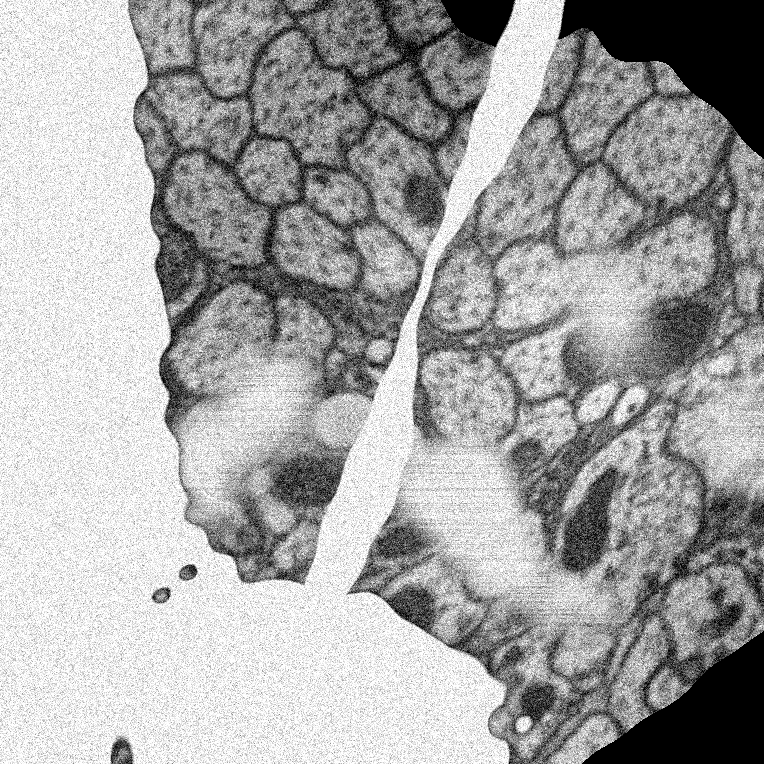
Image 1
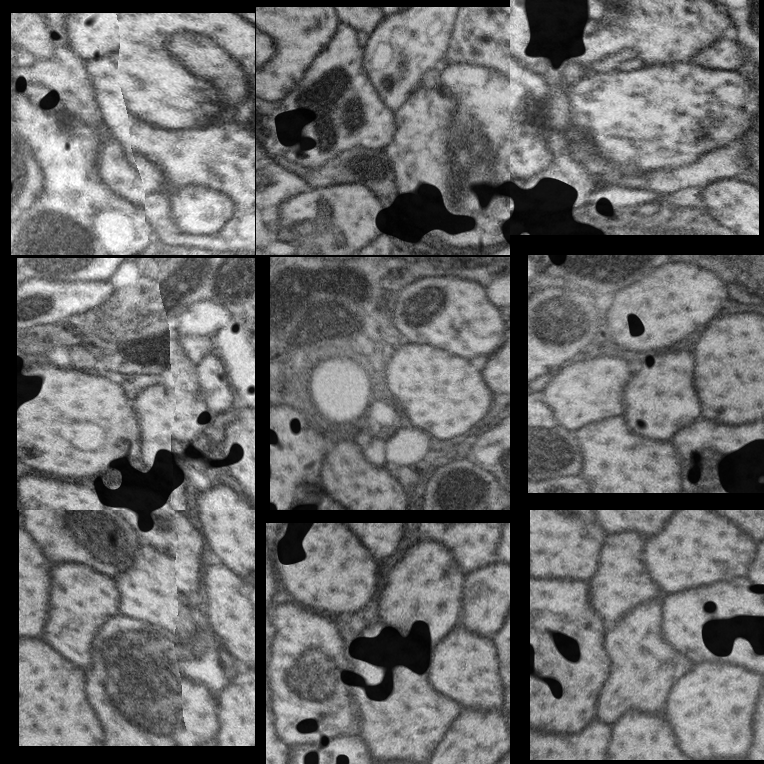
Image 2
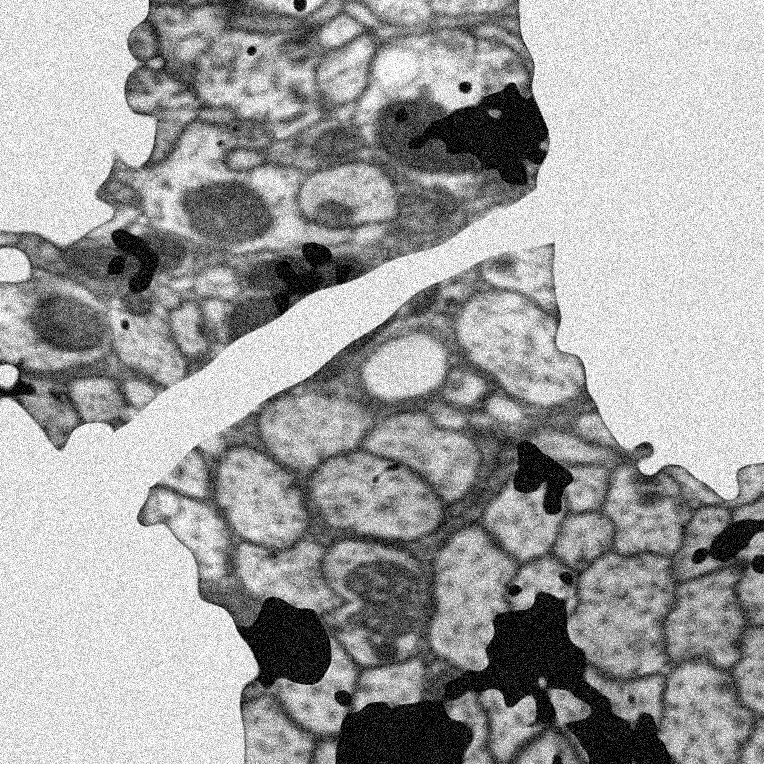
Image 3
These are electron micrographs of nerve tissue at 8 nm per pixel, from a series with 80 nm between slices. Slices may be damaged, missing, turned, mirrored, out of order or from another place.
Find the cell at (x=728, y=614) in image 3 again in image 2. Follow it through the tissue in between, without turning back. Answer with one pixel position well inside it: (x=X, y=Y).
(x=643, y=672)

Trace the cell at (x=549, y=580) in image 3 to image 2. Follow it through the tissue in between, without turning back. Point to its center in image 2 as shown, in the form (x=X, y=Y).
(x=462, y=666)

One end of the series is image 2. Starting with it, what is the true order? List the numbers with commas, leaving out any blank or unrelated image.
2, 1, 3

